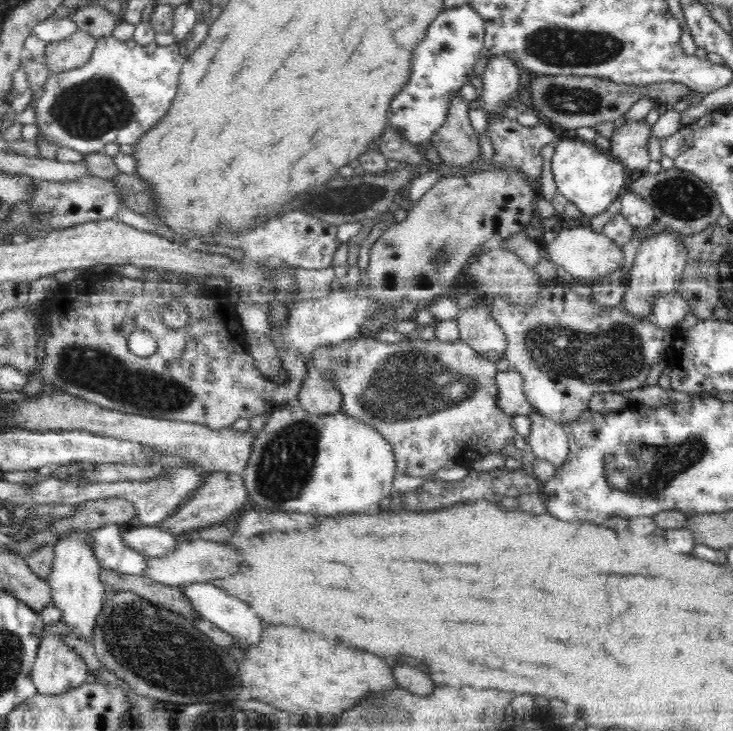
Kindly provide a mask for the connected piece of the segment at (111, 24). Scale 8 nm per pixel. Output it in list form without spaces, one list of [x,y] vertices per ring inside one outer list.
[[[101,5],[86,6],[70,16],[79,30],[99,39],[112,35],[116,25],[123,21],[122,14],[112,14]]]

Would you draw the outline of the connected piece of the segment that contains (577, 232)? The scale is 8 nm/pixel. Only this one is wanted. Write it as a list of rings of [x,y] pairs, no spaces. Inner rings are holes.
[[[586,221],[579,226],[564,228],[556,232],[552,243],[542,243],[542,249],[550,261],[562,266],[573,277],[580,278],[585,282],[596,283],[602,276],[616,272],[620,266],[624,266],[622,247],[618,247],[612,239],[602,233],[595,232]]]

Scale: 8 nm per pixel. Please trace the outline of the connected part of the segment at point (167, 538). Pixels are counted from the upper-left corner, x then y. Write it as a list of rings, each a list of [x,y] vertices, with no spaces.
[[[155,526],[122,529],[121,537],[126,546],[146,557],[161,557],[170,554],[178,544],[176,535]]]

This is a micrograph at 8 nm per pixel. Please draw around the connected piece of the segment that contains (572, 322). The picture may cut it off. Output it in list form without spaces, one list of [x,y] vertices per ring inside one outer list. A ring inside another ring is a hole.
[[[545,283],[541,285],[541,297],[536,305],[528,307],[528,305],[518,305],[512,303],[506,299],[506,296],[503,294],[492,294],[492,298],[489,302],[488,308],[492,317],[496,319],[496,323],[502,328],[502,331],[507,337],[508,347],[505,351],[504,358],[507,359],[510,363],[510,367],[513,370],[516,370],[522,374],[524,378],[523,388],[528,401],[533,406],[533,410],[544,416],[547,416],[550,420],[557,422],[558,424],[568,424],[576,418],[580,418],[580,414],[586,412],[589,409],[589,403],[591,402],[592,396],[595,396],[599,393],[626,393],[627,391],[632,391],[641,387],[644,387],[646,384],[647,376],[650,374],[650,370],[654,364],[658,363],[665,354],[669,352],[671,345],[673,344],[673,338],[677,331],[675,330],[664,330],[658,329],[650,319],[640,319],[640,317],[632,317],[626,313],[624,307],[620,305],[616,306],[598,306],[595,302],[590,300],[589,297],[578,296],[577,293],[574,294],[574,291],[567,291],[564,287],[564,290],[556,290],[556,294],[552,292],[552,284],[545,286]]]

